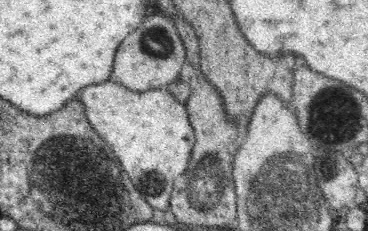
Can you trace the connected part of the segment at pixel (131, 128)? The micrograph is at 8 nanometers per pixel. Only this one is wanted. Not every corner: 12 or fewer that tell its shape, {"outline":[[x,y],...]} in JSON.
{"outline":[[84,87],[95,136],[168,210],[195,143],[166,87]]}

